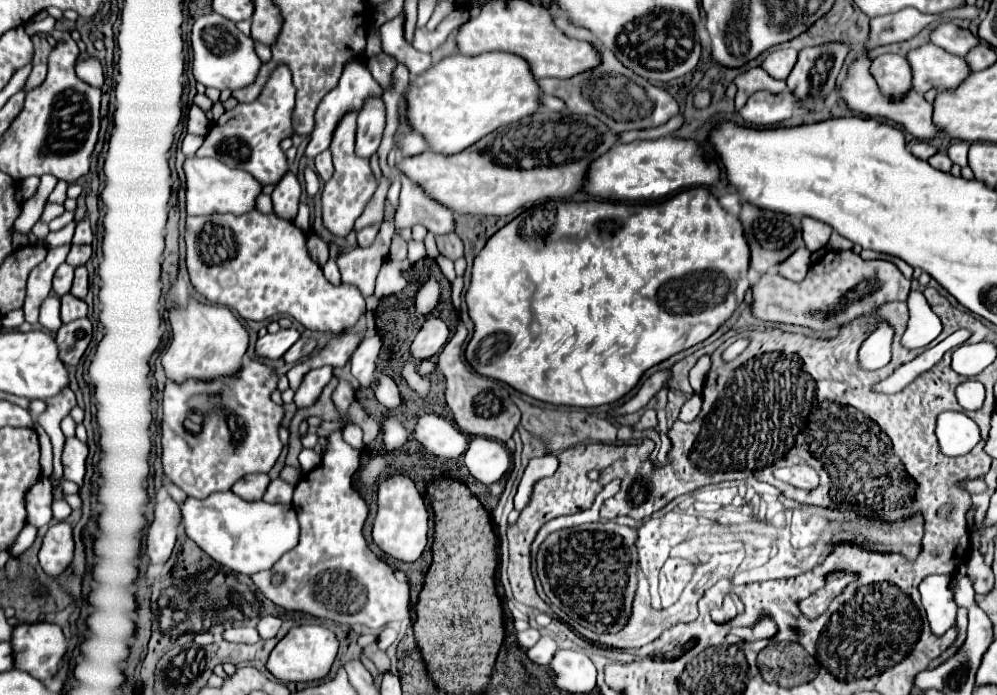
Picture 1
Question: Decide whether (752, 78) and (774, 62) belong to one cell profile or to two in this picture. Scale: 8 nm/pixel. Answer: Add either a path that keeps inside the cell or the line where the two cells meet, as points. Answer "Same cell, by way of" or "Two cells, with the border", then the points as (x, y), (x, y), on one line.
Two cells, with the border (761, 66), (771, 77), (773, 77), (773, 79), (786, 81)

